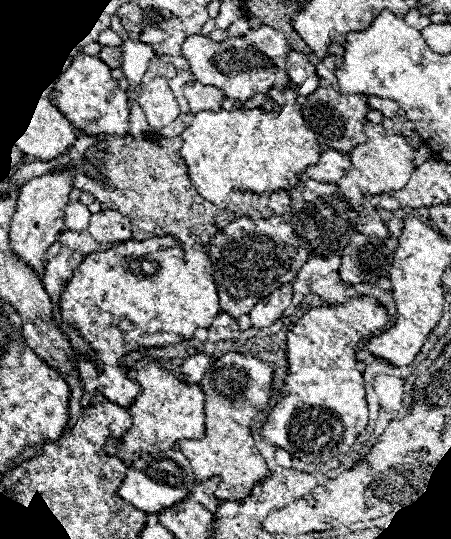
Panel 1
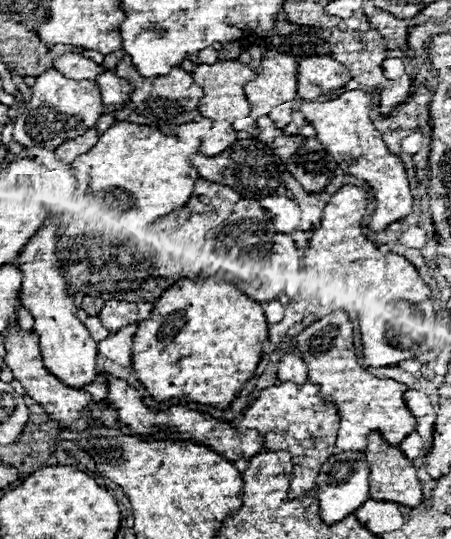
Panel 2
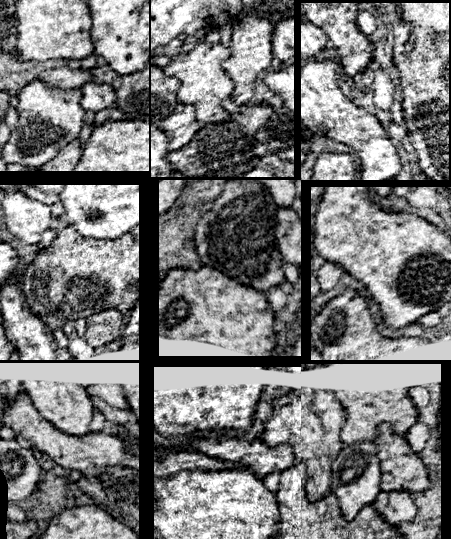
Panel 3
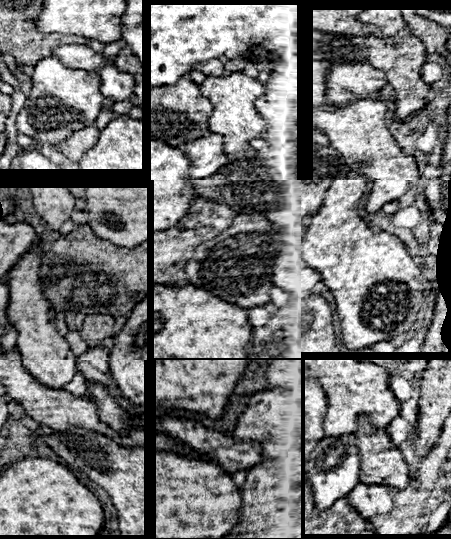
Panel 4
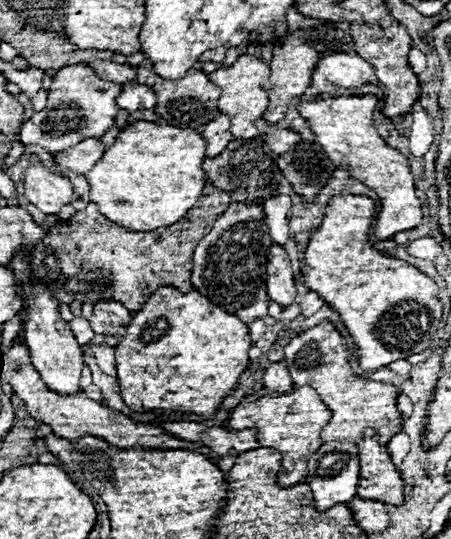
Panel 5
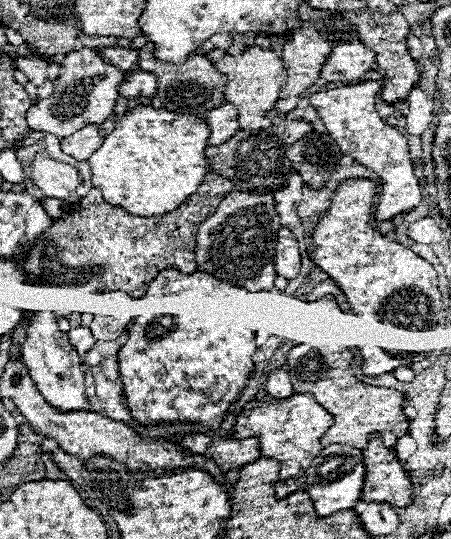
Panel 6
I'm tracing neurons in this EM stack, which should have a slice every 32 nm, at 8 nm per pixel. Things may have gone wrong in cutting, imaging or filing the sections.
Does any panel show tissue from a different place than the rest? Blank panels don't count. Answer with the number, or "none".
none

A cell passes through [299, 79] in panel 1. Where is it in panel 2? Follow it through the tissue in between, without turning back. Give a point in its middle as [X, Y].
[75, 66]

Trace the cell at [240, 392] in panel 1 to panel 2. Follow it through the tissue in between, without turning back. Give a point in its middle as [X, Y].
[366, 404]

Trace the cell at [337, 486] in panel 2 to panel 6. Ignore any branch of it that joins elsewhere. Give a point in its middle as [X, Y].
[336, 479]

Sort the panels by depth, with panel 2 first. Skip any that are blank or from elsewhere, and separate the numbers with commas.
2, 4, 3, 5, 6, 1

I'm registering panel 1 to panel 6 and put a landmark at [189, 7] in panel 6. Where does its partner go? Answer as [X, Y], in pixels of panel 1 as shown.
[391, 62]

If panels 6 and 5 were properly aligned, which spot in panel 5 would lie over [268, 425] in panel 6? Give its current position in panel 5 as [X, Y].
[268, 417]

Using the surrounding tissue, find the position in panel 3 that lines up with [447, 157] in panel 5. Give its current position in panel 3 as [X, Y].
[414, 104]

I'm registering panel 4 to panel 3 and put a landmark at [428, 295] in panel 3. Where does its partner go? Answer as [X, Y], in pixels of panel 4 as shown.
[388, 322]

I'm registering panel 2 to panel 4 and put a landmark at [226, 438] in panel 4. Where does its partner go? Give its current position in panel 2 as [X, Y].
[232, 427]

